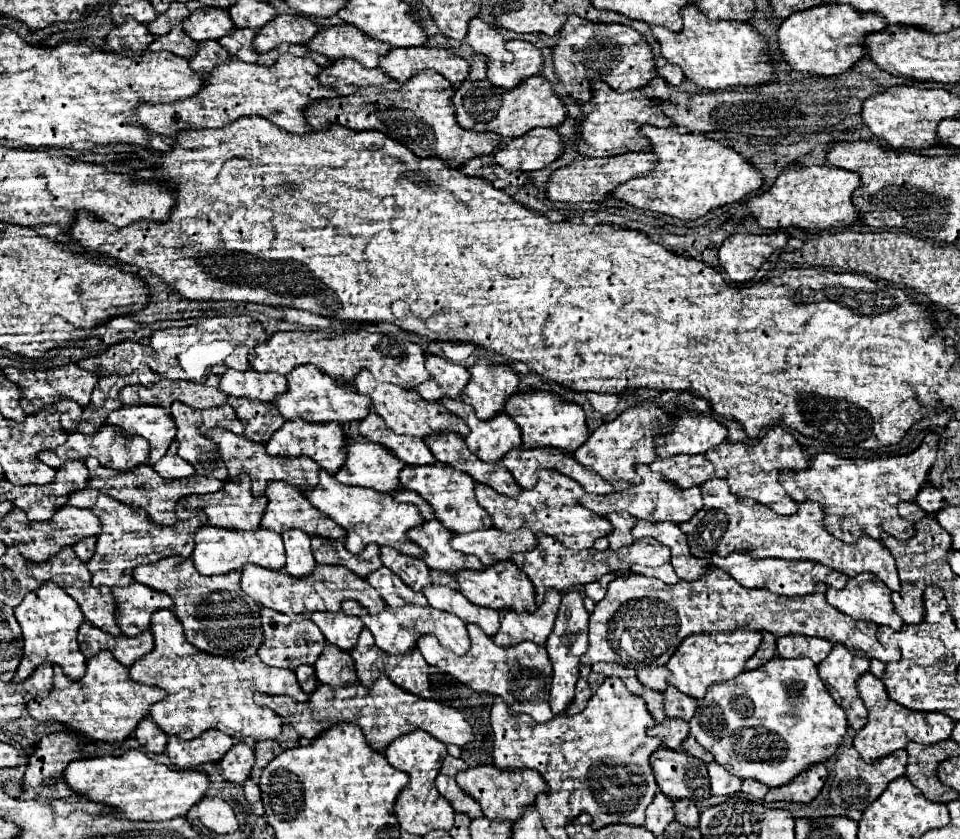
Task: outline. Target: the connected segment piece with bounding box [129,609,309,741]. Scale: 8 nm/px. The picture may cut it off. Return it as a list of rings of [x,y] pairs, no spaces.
[[[167,609],[153,613],[151,633],[155,639],[155,649],[143,659],[135,661],[129,673],[133,681],[167,691],[167,699],[151,707],[151,719],[167,735],[177,735],[179,739],[195,739],[203,731],[219,729],[239,741],[277,739],[283,727],[281,717],[271,709],[255,705],[253,695],[289,695],[299,703],[305,703],[309,699],[309,695],[299,687],[295,671],[269,667],[257,655],[247,659],[233,659],[213,657],[199,651],[197,647],[187,643],[183,625]]]

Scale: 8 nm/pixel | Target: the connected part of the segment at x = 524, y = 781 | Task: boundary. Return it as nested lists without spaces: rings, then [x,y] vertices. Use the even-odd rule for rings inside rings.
[[[481,765],[457,773],[455,779],[457,785],[481,805],[483,815],[495,821],[511,821],[511,823],[517,821],[517,817],[521,817],[521,813],[535,803],[539,793],[549,793],[549,787],[545,785],[543,777],[533,769],[509,773],[509,771],[499,771],[495,765]]]

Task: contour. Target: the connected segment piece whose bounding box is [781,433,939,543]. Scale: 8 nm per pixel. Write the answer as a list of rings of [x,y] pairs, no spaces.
[[[929,433],[917,451],[899,457],[879,457],[867,461],[867,459],[845,459],[839,455],[821,453],[815,459],[811,459],[809,469],[805,471],[785,469],[781,473],[781,485],[795,501],[797,501],[797,491],[801,491],[805,499],[825,505],[827,529],[843,543],[857,543],[861,535],[879,539],[881,532],[890,533],[898,540],[905,541],[915,534],[915,527],[911,522],[899,517],[893,505],[897,507],[899,501],[915,501],[917,493],[927,481],[929,469],[933,467],[937,447],[939,447],[939,435]]]

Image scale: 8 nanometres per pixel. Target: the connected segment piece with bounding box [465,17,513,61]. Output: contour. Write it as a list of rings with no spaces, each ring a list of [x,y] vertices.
[[[475,17],[469,23],[467,43],[487,59],[499,59],[499,61],[511,61],[513,55],[505,49],[505,35],[497,31],[497,27],[485,23],[483,19]]]

